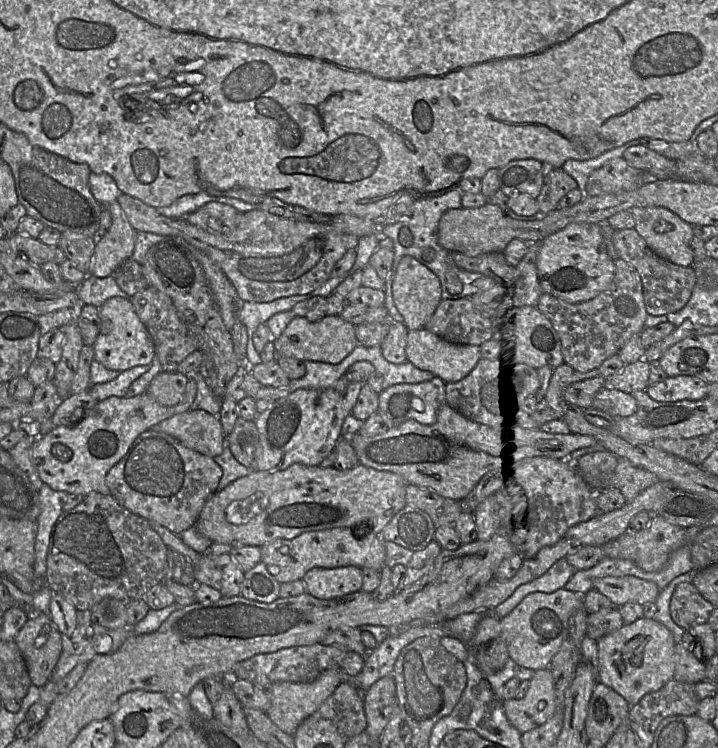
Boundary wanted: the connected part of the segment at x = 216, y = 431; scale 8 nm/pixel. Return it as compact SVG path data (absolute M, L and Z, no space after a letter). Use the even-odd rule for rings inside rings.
M188 410L162 421L159 430L173 436L184 446L196 452L215 458L223 453L225 436L222 424L218 417L205 410Z

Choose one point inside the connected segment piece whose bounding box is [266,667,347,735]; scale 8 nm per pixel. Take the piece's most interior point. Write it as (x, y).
(291, 703)

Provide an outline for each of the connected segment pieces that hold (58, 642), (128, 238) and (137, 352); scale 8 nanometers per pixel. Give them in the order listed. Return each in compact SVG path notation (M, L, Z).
M35 612L18 632L17 644L33 685L43 687L60 657L63 636L49 613Z
M117 202L109 203L104 208L111 213L112 224L106 234L96 239L89 272L98 278L113 275L124 261L131 258L137 236L137 231Z
M122 297L108 299L99 308L99 317L99 334L93 345L95 360L107 369L119 373L136 366L151 365L156 354L155 345L130 299Z

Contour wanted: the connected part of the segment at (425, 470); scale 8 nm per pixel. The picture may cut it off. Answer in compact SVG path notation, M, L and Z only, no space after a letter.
M446 402L439 406L437 420L432 425L409 419L375 436L357 433L348 438L360 464L393 472L400 475L407 484L425 487L458 501L492 467L502 467L510 473L536 457L568 460L573 451L597 445L593 437L585 435L552 434L539 429L522 431L509 423L480 424L458 413Z

